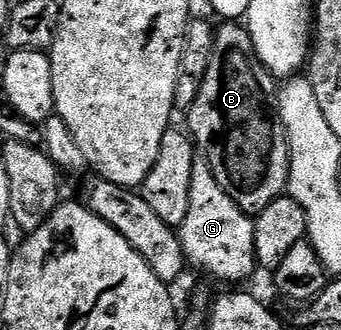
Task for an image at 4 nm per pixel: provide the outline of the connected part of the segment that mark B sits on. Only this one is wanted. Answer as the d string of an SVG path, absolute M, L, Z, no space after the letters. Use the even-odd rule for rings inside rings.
M225 22L220 26L222 28L218 27L213 34L213 53L211 54L211 62L207 66L207 74L203 78L203 86L199 86L199 98L195 98L195 102L187 109L187 116L189 116L187 131L194 145L203 153L203 159L211 166L211 170L215 174L219 186L223 186L223 190L226 194L228 194L244 212L256 214L262 212L271 201L280 198L289 186L289 141L285 138L285 130L282 128L281 118L277 114L279 84L275 77L265 69L263 62L255 54L255 46L251 42L251 34L249 33L248 27L242 26L237 22Z

